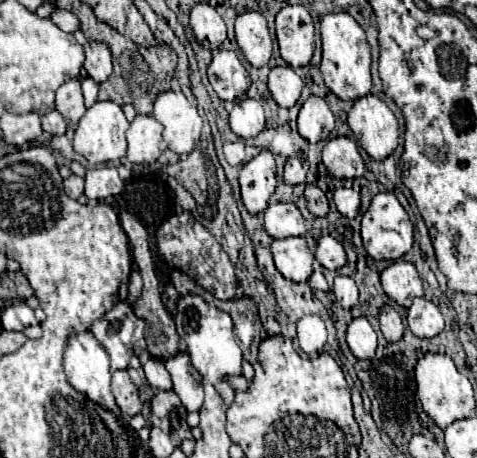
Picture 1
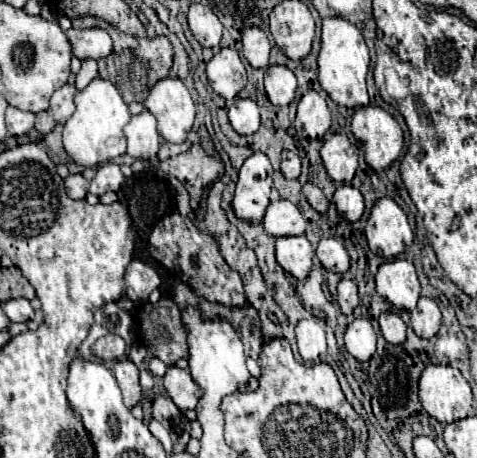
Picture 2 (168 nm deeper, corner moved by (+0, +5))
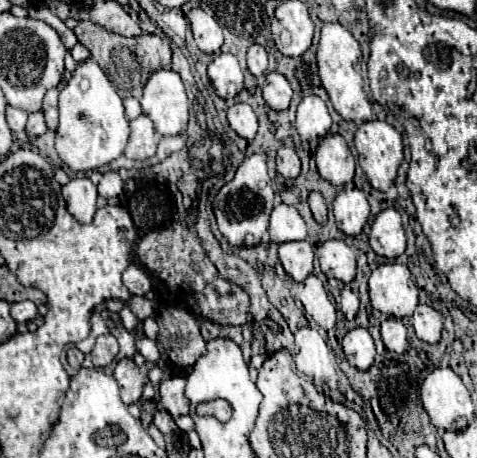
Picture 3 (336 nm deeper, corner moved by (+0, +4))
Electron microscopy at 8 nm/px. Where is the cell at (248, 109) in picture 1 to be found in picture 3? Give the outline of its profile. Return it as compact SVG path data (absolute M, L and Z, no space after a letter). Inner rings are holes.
M233 104L229 110L227 110L227 120L229 120L229 126L245 140L251 140L255 138L257 134L257 116L253 112L253 108L249 104Z

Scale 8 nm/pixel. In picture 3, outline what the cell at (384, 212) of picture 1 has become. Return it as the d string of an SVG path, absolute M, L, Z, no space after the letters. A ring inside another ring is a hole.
M393 206L379 212L369 230L369 244L373 252L385 258L397 258L405 252L406 241L401 214Z

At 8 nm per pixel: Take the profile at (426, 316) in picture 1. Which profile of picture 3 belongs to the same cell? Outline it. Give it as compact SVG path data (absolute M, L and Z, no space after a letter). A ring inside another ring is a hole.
M419 304L413 314L413 328L417 338L429 344L437 344L443 330L443 316L427 304Z

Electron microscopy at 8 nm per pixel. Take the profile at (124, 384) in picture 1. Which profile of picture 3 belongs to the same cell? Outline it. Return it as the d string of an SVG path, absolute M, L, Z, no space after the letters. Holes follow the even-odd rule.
M123 358L119 360L113 376L121 388L121 400L125 404L135 404L141 398L143 386L147 382L145 372L131 358Z

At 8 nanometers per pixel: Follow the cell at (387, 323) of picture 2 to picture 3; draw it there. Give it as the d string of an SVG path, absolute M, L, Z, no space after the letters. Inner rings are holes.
M387 318L387 320L381 322L381 338L383 338L383 344L389 352L403 354L409 348L407 328L397 318Z

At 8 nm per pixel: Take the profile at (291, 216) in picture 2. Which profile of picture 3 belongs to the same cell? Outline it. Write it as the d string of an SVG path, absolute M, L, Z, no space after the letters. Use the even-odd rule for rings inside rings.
M279 204L271 212L269 220L269 236L271 242L291 242L291 240L305 240L307 238L307 226L297 208L289 204Z

